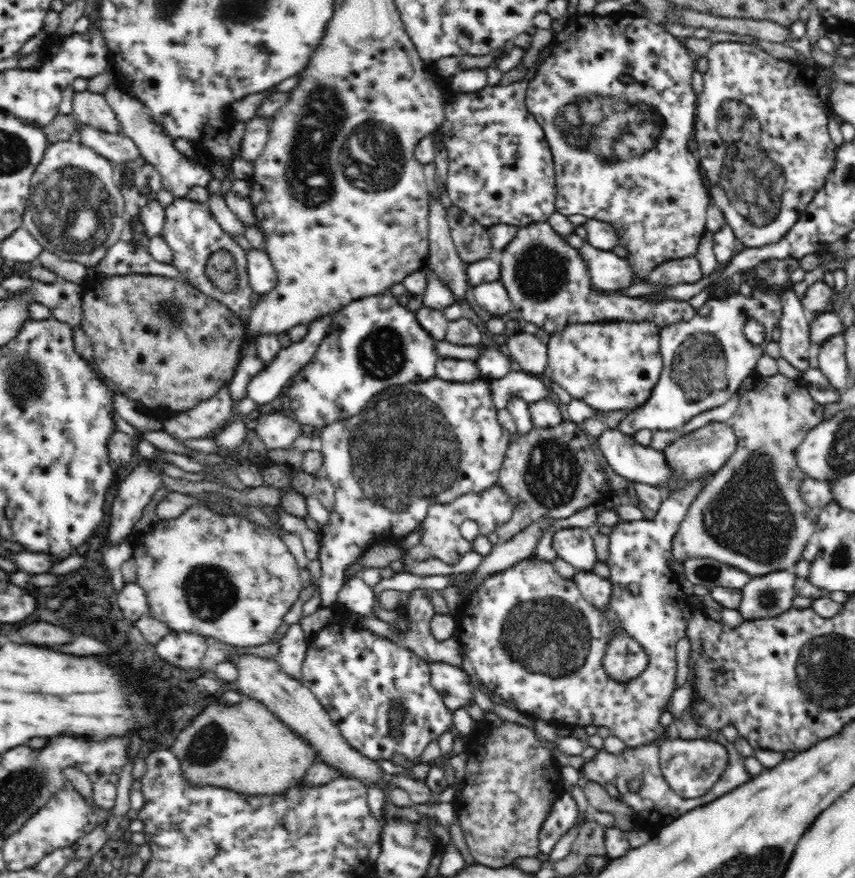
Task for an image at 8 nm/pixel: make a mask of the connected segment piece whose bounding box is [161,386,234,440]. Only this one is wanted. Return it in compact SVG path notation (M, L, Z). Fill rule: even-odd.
M227 386L192 410L162 416L163 430L177 440L212 437L233 414L233 401Z

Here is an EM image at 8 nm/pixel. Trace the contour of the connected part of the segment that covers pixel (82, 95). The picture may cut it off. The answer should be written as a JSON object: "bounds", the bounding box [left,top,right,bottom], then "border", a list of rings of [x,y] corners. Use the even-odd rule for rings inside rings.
{"bounds":[72,91,121,134],"border":[[[75,91],[72,106],[72,115],[77,122],[110,134],[121,134],[120,121],[116,118],[116,113],[108,104],[104,94]]]}

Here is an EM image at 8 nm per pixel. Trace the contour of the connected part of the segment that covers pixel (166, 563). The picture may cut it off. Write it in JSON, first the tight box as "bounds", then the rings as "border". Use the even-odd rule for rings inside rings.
{"bounds":[133,505,303,647],"border":[[[204,505],[190,506],[182,516],[172,518],[172,520],[164,520],[162,528],[160,530],[156,528],[154,532],[162,532],[162,534],[154,534],[154,536],[162,536],[168,542],[144,542],[139,538],[136,539],[136,547],[133,548],[134,564],[137,571],[136,582],[146,593],[149,614],[152,614],[152,618],[166,622],[172,631],[203,634],[210,637],[211,640],[231,644],[233,647],[260,646],[277,638],[277,631],[284,629],[282,618],[291,610],[292,605],[298,600],[298,595],[303,589],[300,583],[300,567],[296,562],[295,556],[288,550],[287,544],[278,534],[272,529],[258,525],[244,517],[218,515],[210,507]]]}

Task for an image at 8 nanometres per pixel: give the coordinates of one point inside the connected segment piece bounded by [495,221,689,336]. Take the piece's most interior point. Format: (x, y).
(548, 283)

